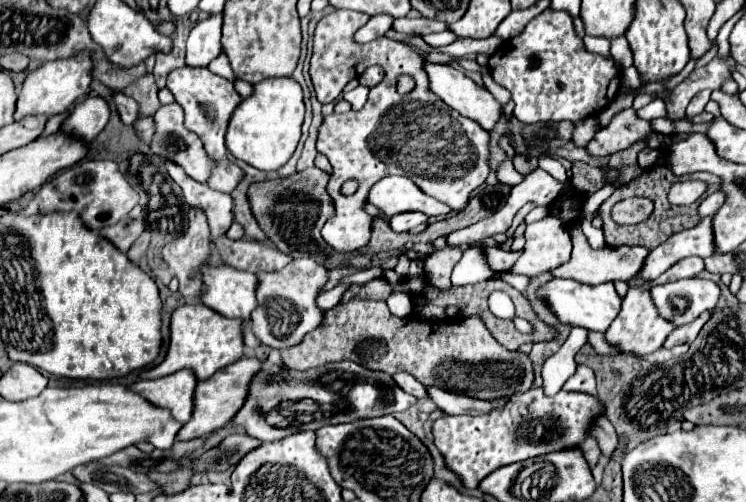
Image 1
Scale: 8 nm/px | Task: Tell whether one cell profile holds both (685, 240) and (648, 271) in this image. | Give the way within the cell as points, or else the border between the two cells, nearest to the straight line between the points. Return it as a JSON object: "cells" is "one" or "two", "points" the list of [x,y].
{"cells":"one","points":[[669,258]]}

